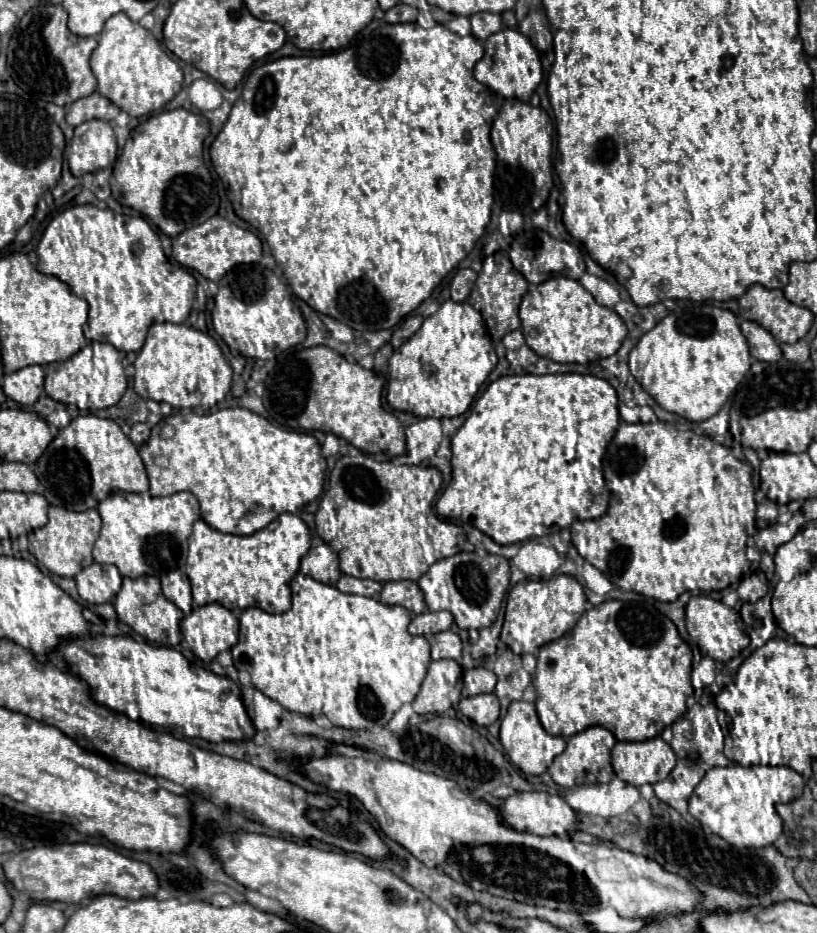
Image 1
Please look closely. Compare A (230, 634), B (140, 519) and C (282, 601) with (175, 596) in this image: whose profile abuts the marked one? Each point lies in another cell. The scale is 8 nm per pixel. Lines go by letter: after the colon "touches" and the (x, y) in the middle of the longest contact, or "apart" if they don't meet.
A: touches (191, 611)
B: touches (171, 571)
C: touches (190, 585)

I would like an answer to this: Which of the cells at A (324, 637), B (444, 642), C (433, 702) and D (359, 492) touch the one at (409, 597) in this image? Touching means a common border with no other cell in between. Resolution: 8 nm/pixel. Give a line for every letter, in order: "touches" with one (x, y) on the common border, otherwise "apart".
A: touches (395, 604)
B: apart
C: apart
D: touches (400, 580)

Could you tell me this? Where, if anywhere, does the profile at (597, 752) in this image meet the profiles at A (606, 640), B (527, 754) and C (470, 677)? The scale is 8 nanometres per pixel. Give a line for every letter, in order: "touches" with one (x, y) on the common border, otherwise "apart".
A: touches (594, 726)
B: touches (557, 755)
C: apart

